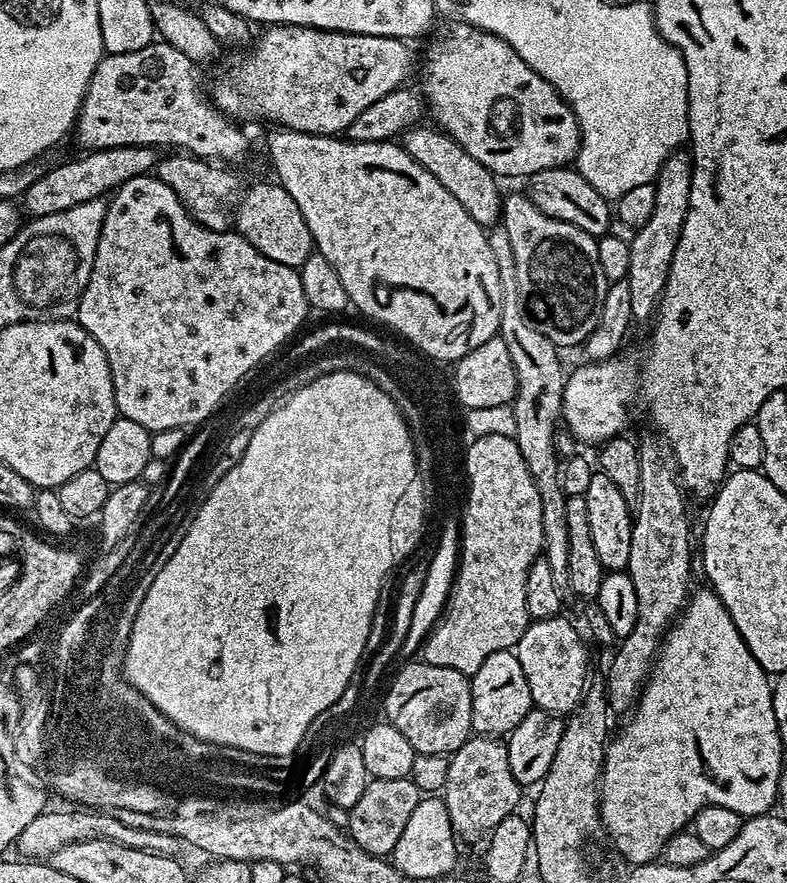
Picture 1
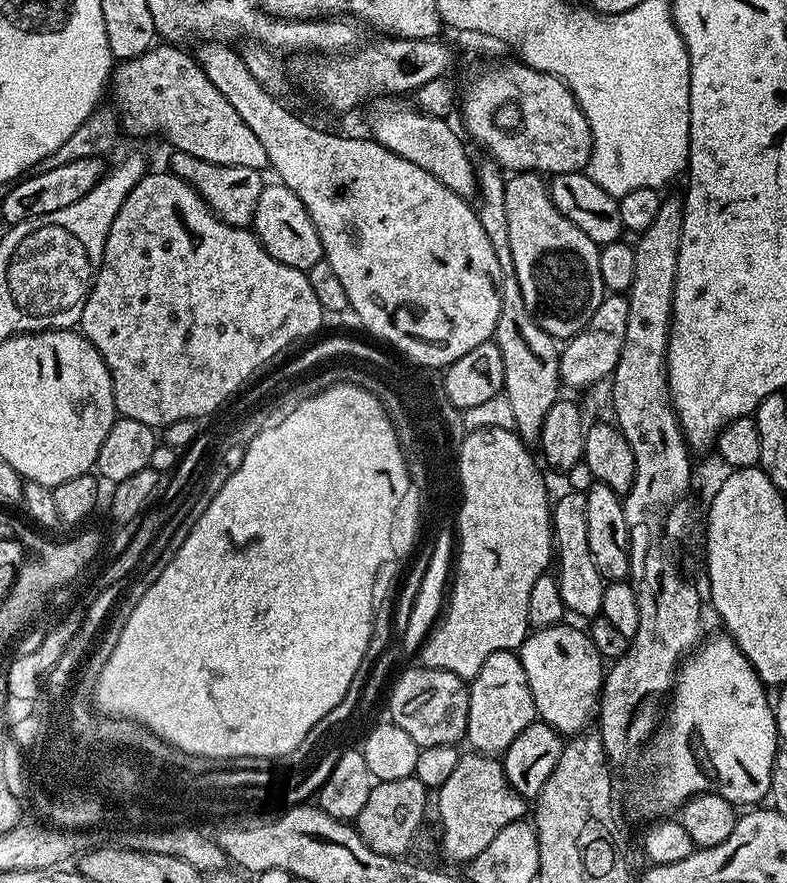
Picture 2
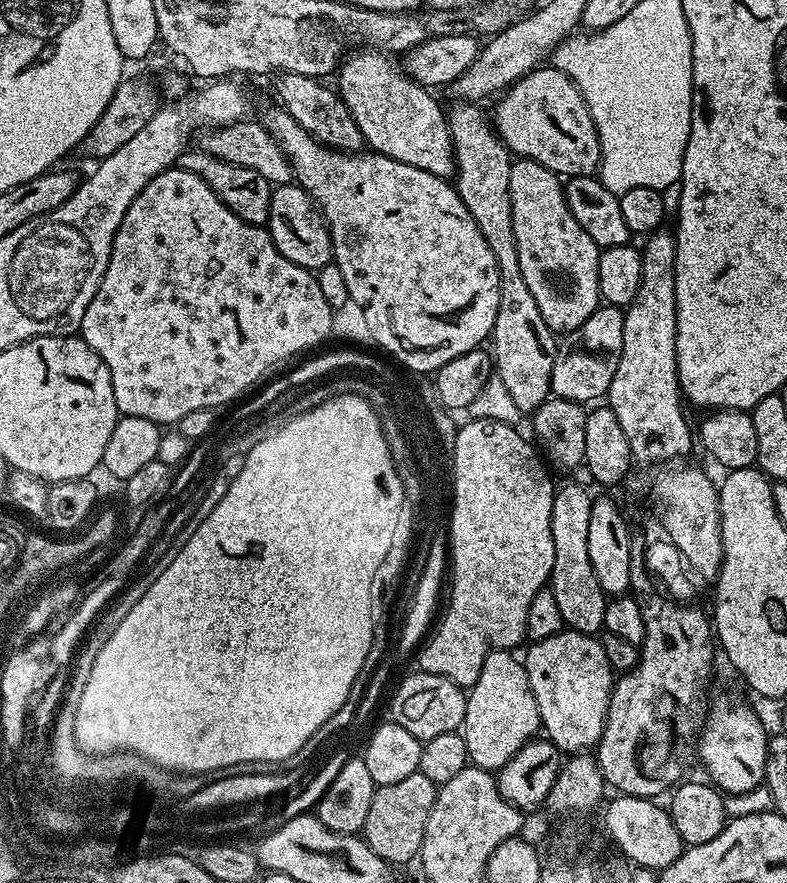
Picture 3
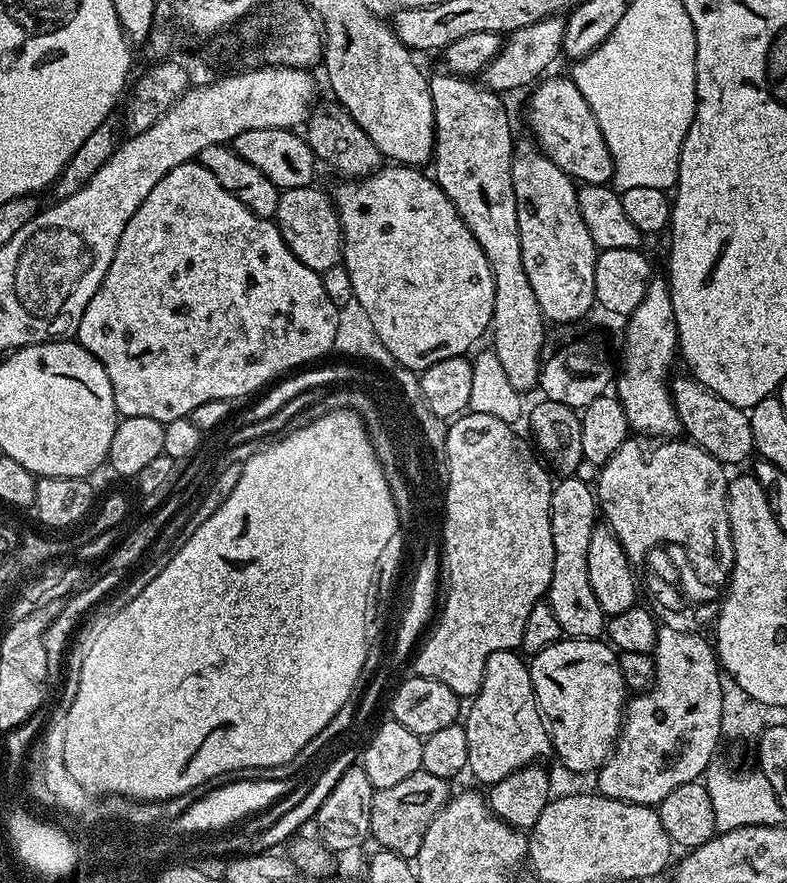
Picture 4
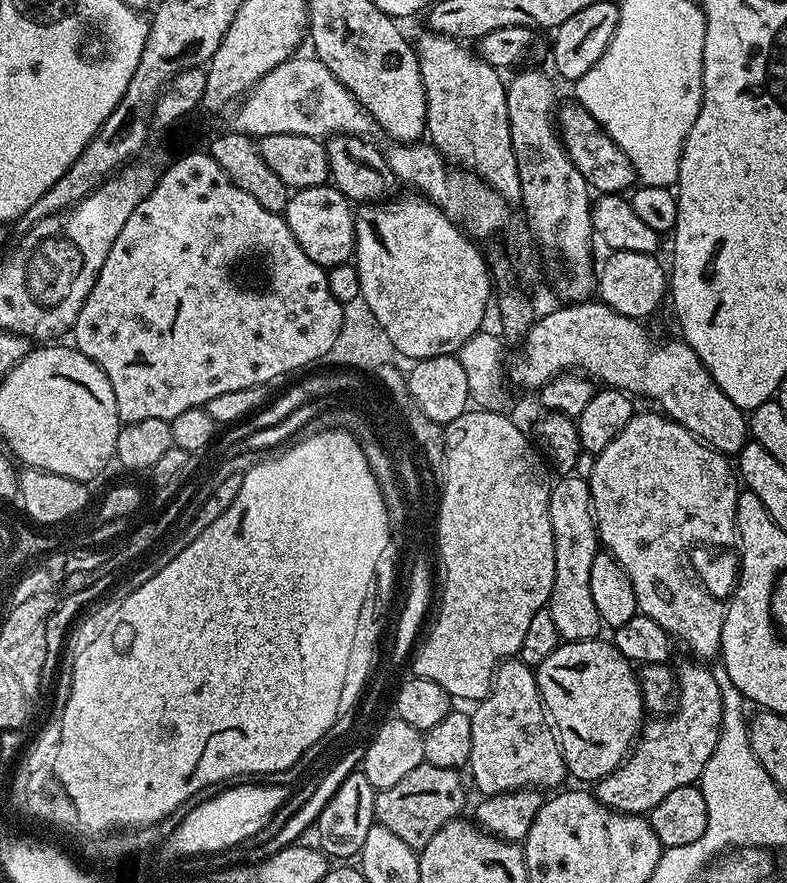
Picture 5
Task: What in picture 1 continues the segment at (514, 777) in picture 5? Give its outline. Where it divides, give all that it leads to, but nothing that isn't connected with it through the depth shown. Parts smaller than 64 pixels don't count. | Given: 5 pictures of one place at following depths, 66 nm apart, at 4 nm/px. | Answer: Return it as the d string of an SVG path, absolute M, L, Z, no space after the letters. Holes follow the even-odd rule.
M515 651L490 654L482 666L471 676L472 686L472 730L482 736L507 737L509 732L526 718L534 705L530 694L530 682L518 663Z

